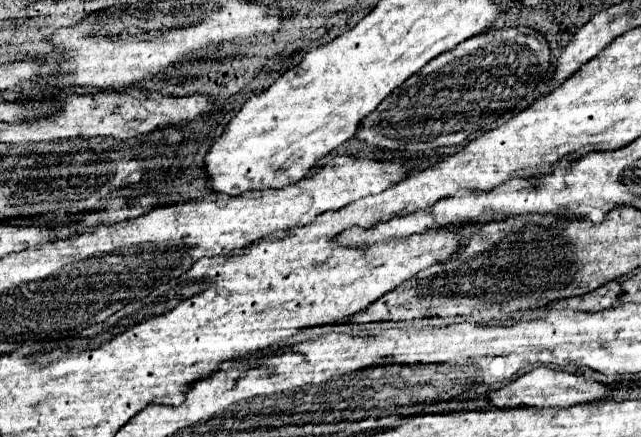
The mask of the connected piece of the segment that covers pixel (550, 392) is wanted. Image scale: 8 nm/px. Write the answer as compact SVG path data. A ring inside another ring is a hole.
M535 367L529 373L517 377L515 381L507 383L505 387L491 391L489 399L495 407L553 407L553 409L567 409L573 407L577 403L591 403L591 401L599 401L599 399L611 399L613 387L603 385L599 381L589 381L583 375L571 375L565 371L555 371L549 367Z

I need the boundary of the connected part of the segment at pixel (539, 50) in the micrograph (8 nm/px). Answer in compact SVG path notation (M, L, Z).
M517 27L485 31L477 37L459 43L453 51L435 57L419 73L411 75L403 85L395 89L399 93L391 93L387 99L379 103L377 111L363 119L363 125L357 127L357 137L365 145L407 153L431 153L439 147L463 145L465 141L485 133L487 125L495 125L503 115L513 113L513 109L519 109L521 101L547 77L549 59L549 41L539 31L523 33Z

